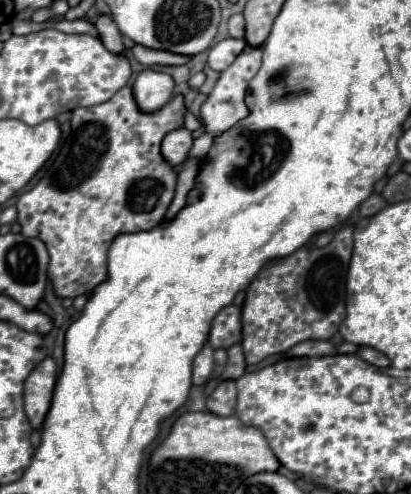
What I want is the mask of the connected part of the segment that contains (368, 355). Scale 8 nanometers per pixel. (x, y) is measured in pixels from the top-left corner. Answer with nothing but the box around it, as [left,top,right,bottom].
[358,347,390,369]

